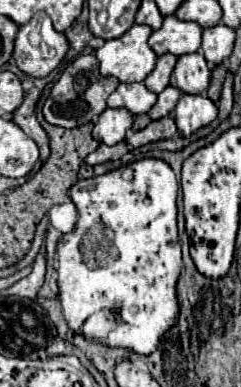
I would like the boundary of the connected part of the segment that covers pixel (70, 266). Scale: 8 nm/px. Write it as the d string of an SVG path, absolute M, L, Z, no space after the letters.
M145 157L145 159L133 161L129 165L121 165L119 169L109 171L109 175L105 173L105 175L99 175L99 177L81 179L71 187L69 197L79 211L79 219L77 219L75 229L71 233L65 233L57 243L57 257L59 257L57 285L59 285L59 301L61 301L61 307L63 307L63 315L65 315L65 321L69 323L73 333L81 331L81 325L89 315L93 315L101 307L109 307L113 311L113 325L115 325L109 331L109 335L105 337L105 343L109 347L127 347L127 349L131 349L135 353L143 353L143 355L149 355L151 351L155 351L159 339L175 323L175 317L177 317L177 311L179 311L177 309L177 297L175 297L175 285L177 285L183 263L181 263L181 245L179 245L179 239L177 239L177 205L175 205L177 189L179 189L179 185L177 185L177 179L175 179L171 165L167 165L163 159L155 159L155 157Z

